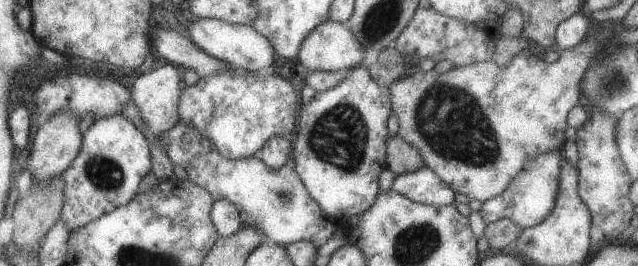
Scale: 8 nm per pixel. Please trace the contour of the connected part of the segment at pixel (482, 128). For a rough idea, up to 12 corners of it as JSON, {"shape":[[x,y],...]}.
{"shape":[[618,22],[388,86],[396,134],[485,202],[561,151]]}

